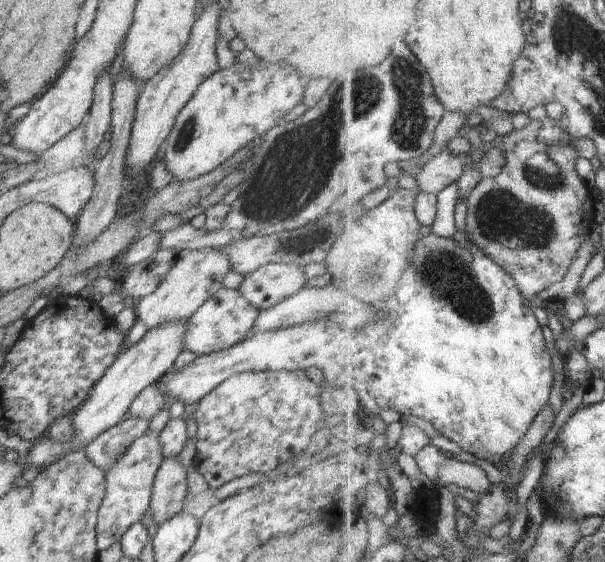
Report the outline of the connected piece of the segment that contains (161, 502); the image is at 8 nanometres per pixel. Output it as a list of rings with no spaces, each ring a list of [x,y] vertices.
[[[175,457],[164,459],[156,473],[149,515],[158,526],[180,514],[187,492],[190,469],[179,464]]]

